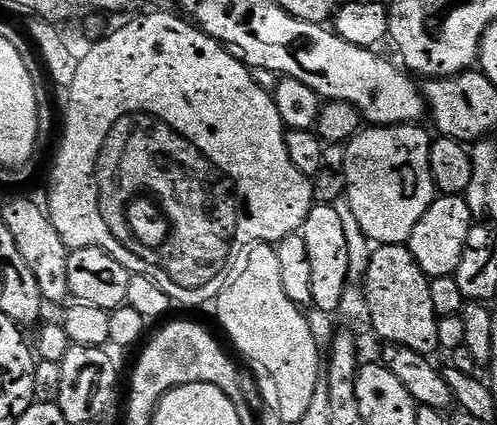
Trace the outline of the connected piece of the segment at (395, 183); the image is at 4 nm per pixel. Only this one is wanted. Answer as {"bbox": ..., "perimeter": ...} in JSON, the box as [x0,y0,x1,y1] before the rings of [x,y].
{"bbox":[344,123,436,245],"perimeter":[[[400,123],[390,127],[367,126],[358,131],[345,144],[344,178],[345,198],[350,199],[352,210],[360,221],[363,232],[382,245],[406,245],[412,237],[412,229],[428,213],[436,198],[436,188],[430,168],[430,144],[432,135],[422,125]]]}

